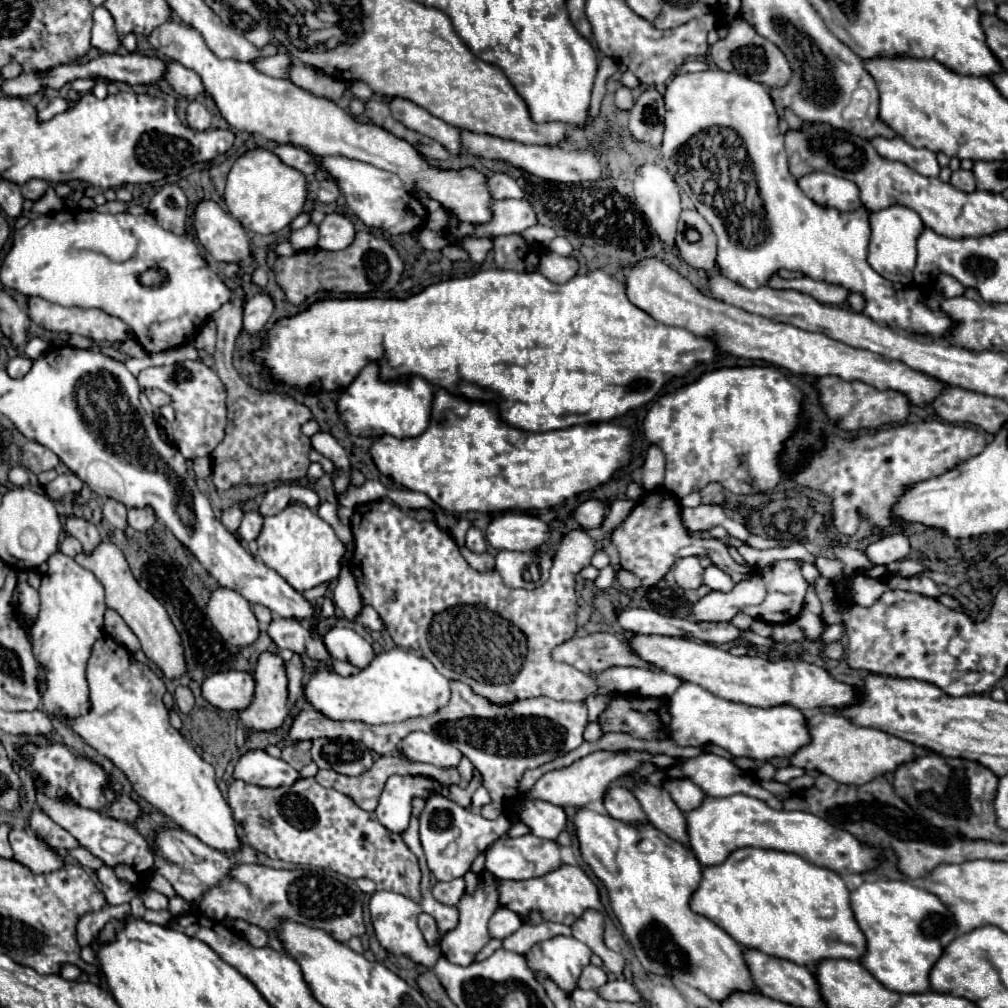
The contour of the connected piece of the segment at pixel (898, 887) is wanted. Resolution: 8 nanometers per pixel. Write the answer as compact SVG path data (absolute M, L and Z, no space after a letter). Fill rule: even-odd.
M875 880L875 882L863 882L857 890L851 892L851 910L855 914L855 920L861 928L861 932L867 938L867 950L861 956L861 964L889 990L901 992L901 994L917 994L925 992L929 988L929 970L941 956L943 948L957 936L955 918L951 912L941 904L941 900L923 890L917 888L905 880Z

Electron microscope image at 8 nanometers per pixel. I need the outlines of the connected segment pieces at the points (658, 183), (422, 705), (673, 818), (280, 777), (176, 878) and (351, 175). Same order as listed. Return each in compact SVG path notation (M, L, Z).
M643 164L635 178L635 200L657 236L665 244L673 244L681 214L679 188L673 176L659 164Z
M397 646L377 654L367 668L359 670L353 676L339 676L329 668L311 672L305 682L303 694L305 700L317 712L329 716L329 720L365 724L387 724L427 716L445 706L451 696L449 680L441 676L429 660L419 658L415 652Z
M637 780L633 794L639 800L643 812L647 814L647 820L655 828L659 828L669 838L673 838L681 844L687 844L685 814L677 808L677 804L671 800L671 796L669 796L669 792L665 792L665 788Z
M249 750L237 760L233 778L253 786L277 788L291 786L299 778L299 772L281 758L269 756L265 750Z
M163 830L157 834L155 840L155 870L165 876L175 892L185 898L187 902L197 904L197 900L201 898L201 894L217 884L233 866L233 862L219 850L203 844L199 838L187 834L185 830Z
M325 156L321 160L323 170L337 180L337 186L341 188L347 206L359 216L359 220L365 226L371 228L383 228L389 234L407 234L411 230L419 230L425 226L427 220L427 210L421 206L421 202L411 194L409 200L409 190L405 184L401 184L401 178L393 172L385 172L381 168L375 168L371 164L351 160L345 156Z

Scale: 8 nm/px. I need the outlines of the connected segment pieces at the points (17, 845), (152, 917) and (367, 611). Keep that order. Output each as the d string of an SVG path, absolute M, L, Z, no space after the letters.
M15 828L9 834L9 844L15 852L15 860L21 862L23 866L27 866L35 874L53 872L53 870L61 868L65 862L63 856L53 852L39 838L35 838L33 834L27 834L25 830L19 830L19 828Z
M147 910L145 916L143 916L147 922L153 922L153 924L161 924L161 926L167 926L169 920L171 920L171 914L167 910Z
M365 606L365 608L361 610L361 614L359 614L359 618L357 618L355 622L363 624L363 626L369 628L369 630L377 630L377 632L383 632L383 630L385 630L385 622L383 622L383 620L377 616L377 612L375 612L373 608L369 608L369 606Z

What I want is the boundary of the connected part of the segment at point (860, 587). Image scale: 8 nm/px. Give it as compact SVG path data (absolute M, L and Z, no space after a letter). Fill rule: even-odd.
M855 576L853 578L853 602L859 606L871 606L879 600L883 592L889 590L889 584L883 584L883 578L865 578Z

